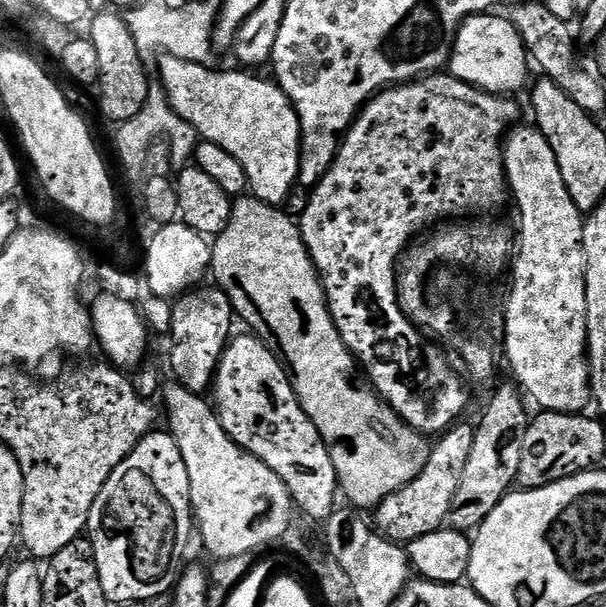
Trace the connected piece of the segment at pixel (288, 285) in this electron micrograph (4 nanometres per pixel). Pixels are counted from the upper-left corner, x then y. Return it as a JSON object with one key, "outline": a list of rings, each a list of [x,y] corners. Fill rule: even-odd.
{"outline":[[[240,195],[232,202],[232,214],[228,226],[222,230],[219,237],[215,238],[212,245],[212,264],[210,268],[211,276],[216,276],[215,284],[230,299],[235,316],[240,317],[249,325],[251,332],[259,337],[273,353],[277,354],[284,366],[288,370],[288,376],[292,378],[292,386],[296,392],[296,398],[300,400],[302,411],[306,411],[306,415],[310,419],[310,423],[314,423],[314,427],[318,427],[318,435],[322,435],[322,443],[326,443],[326,447],[330,451],[330,459],[334,463],[334,471],[336,472],[336,483],[339,492],[342,494],[349,506],[355,507],[357,510],[368,511],[375,510],[376,506],[382,503],[382,499],[386,499],[394,491],[398,491],[408,482],[408,473],[404,473],[404,477],[400,477],[400,481],[392,481],[392,485],[384,485],[384,489],[368,489],[368,393],[372,386],[365,374],[362,372],[361,366],[358,364],[351,351],[346,347],[346,343],[342,339],[342,335],[338,331],[338,327],[334,323],[334,319],[328,310],[328,296],[324,294],[324,285],[320,282],[320,275],[316,272],[312,256],[308,253],[306,243],[300,234],[299,224],[295,220],[292,221],[284,214],[283,208],[275,205],[268,205],[264,201],[259,201],[251,195]]]}

